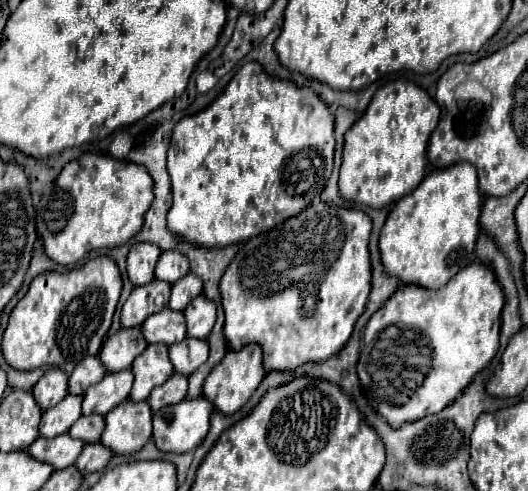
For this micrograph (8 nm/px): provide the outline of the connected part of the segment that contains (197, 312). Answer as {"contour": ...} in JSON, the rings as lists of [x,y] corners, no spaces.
{"contour":[[[199,295],[187,305],[183,315],[187,317],[187,337],[205,339],[215,325],[215,303],[209,297]]]}

